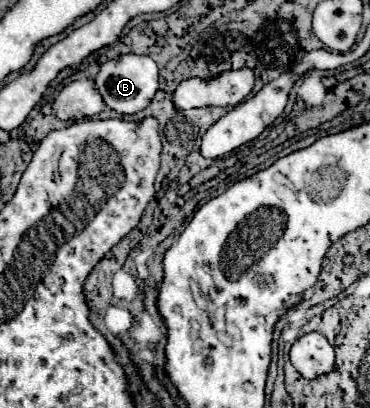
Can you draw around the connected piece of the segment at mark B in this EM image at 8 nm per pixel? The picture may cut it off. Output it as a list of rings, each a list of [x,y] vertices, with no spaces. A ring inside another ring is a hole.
[[[127,54],[117,60],[105,62],[93,80],[109,108],[113,108],[121,114],[135,114],[139,110],[145,110],[149,106],[149,102],[153,100],[157,86],[159,86],[159,72],[157,72],[157,64],[153,62],[153,58]]]

